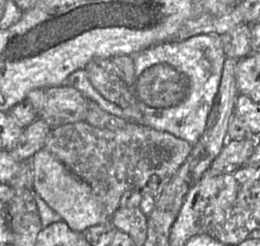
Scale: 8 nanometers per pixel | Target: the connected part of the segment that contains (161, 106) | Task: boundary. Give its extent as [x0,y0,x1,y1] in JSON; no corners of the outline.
[65,34,226,145]

